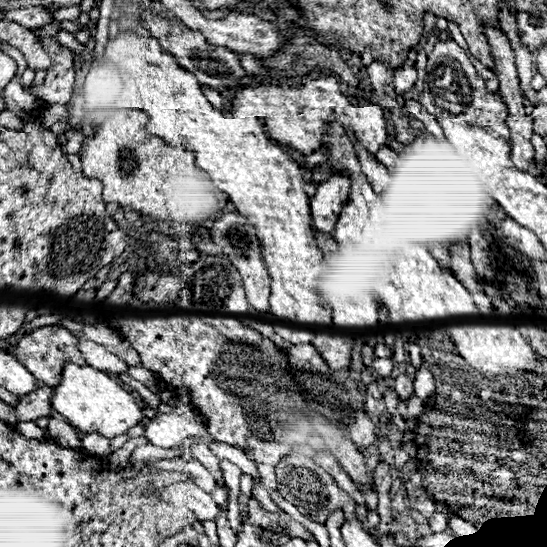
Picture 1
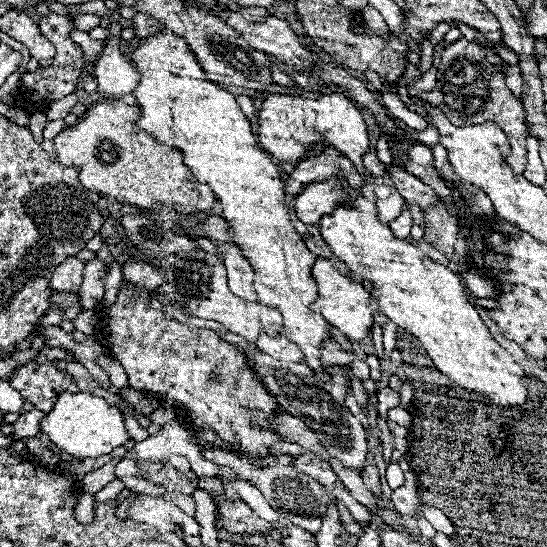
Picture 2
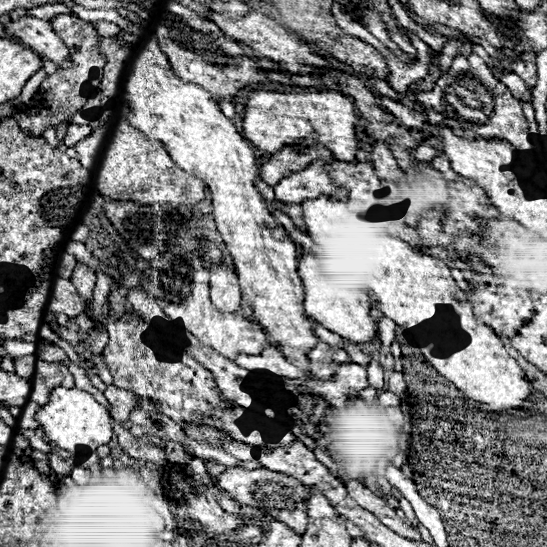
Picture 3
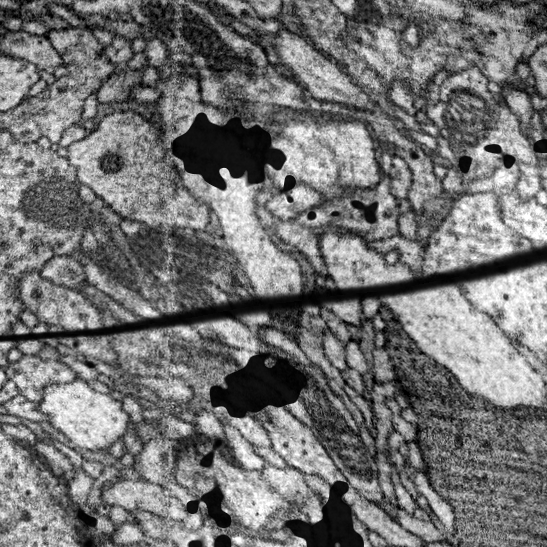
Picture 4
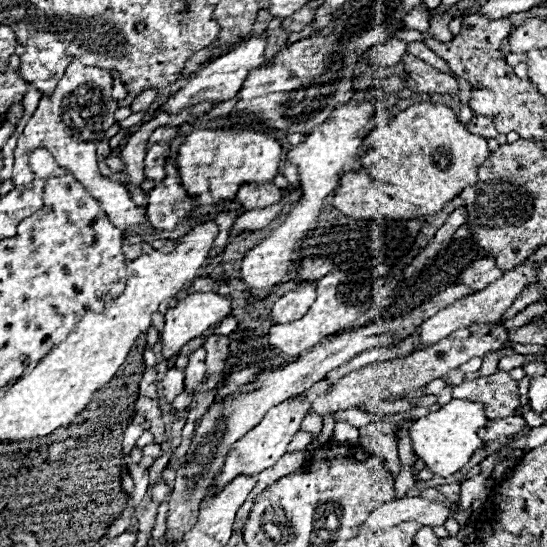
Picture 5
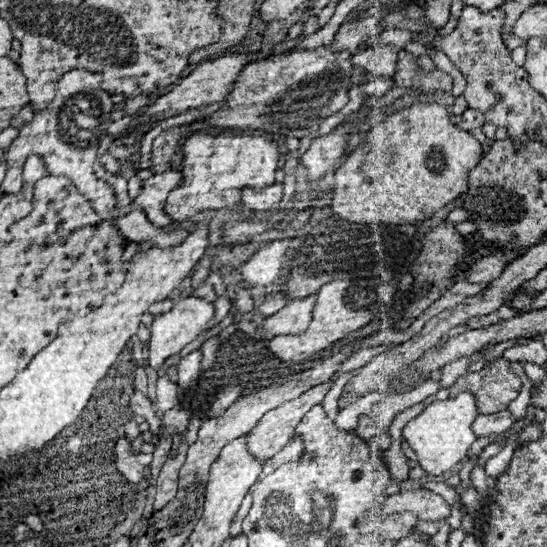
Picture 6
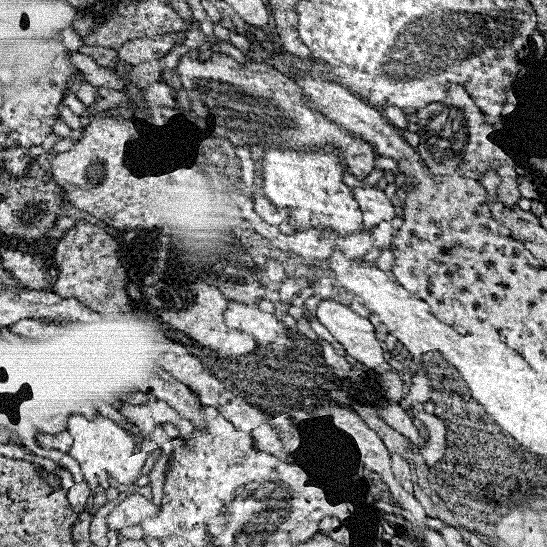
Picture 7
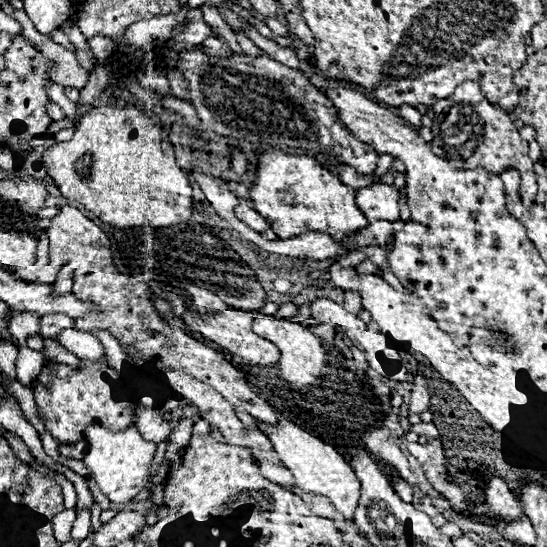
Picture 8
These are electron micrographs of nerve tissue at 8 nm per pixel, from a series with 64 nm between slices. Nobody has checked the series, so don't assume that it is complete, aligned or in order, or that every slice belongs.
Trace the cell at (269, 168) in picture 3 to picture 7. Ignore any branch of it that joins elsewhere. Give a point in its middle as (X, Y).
(262, 207)

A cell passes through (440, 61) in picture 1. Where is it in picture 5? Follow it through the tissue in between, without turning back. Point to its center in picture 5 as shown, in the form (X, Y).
(69, 124)

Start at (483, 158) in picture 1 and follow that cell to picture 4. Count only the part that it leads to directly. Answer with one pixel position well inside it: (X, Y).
(532, 221)

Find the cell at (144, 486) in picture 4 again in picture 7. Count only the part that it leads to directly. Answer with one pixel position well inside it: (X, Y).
(133, 511)

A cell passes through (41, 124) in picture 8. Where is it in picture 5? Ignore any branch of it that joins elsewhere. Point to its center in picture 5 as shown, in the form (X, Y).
(514, 106)

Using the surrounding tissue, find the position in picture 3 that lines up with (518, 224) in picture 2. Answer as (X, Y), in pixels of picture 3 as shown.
(518, 221)

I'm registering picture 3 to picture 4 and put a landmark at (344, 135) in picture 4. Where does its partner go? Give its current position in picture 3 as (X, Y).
(325, 113)

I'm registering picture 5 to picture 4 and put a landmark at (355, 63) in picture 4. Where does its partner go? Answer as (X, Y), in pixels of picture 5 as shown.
(197, 57)

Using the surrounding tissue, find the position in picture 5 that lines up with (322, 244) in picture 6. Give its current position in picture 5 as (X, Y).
(320, 241)

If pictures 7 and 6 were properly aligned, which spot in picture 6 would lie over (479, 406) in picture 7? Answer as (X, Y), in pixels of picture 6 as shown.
(79, 415)

